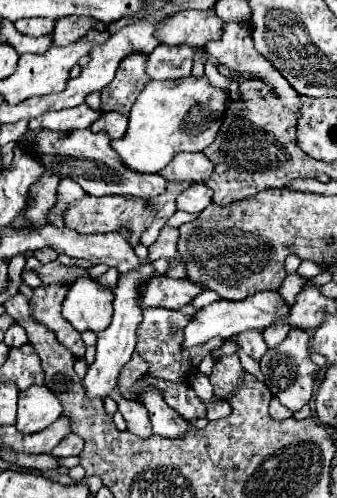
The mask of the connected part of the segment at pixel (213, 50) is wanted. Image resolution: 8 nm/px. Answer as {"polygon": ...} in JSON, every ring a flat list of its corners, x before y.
{"polygon":[[229,23,221,35,221,39,211,41,205,45,205,51,215,57,221,65,239,71,239,73,249,73,249,75,257,75,265,85,271,87,271,91,275,91,275,97,283,103,283,107,291,113,297,113,301,109,301,95,297,95,291,85,279,75,279,71,275,71,275,67,271,67,271,63,267,63,253,47,253,39,251,39,251,31,247,31,247,27,239,27,239,23]]}

